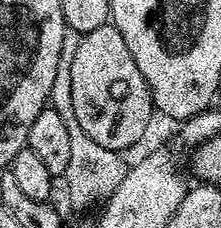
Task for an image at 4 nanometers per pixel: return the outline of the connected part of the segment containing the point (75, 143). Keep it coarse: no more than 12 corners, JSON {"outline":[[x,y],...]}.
{"outline":[[66,29],[49,99],[70,140],[62,183],[80,211],[120,187],[130,166],[85,134],[72,108],[69,57],[82,34]]}

